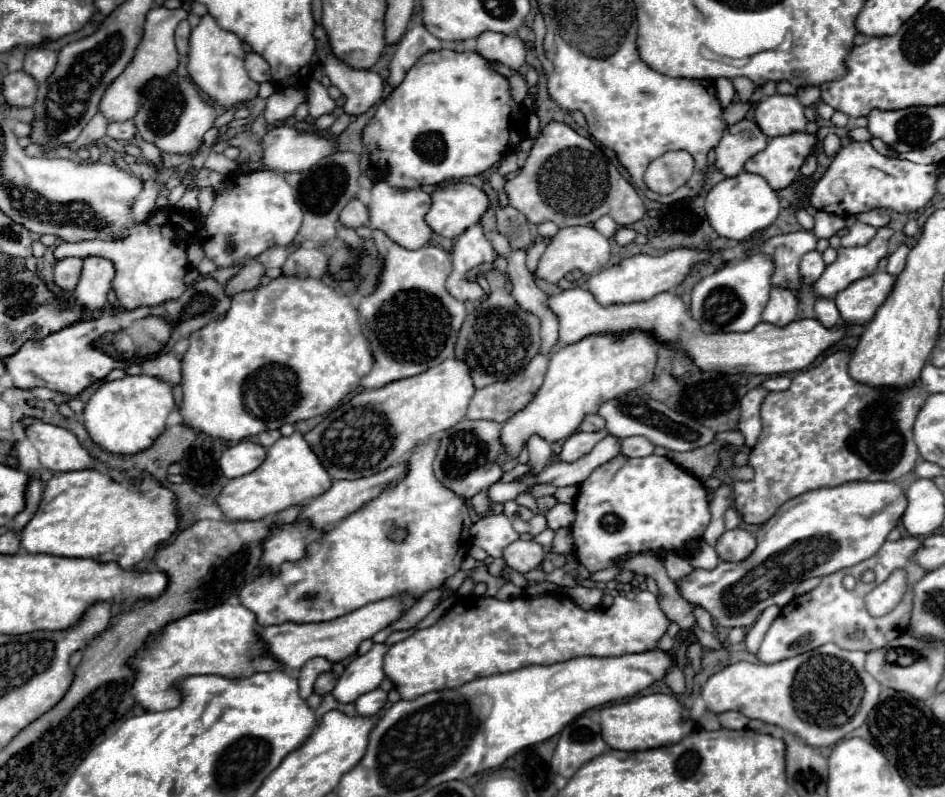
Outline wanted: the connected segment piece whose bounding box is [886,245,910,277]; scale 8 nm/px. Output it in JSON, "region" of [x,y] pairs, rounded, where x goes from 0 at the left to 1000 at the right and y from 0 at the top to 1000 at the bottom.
{"region":[[[952,307],[942,322],[940,322],[940,335],[938,335],[938,340],[942,343],[942,345],[952,345],[952,340],[957,338],[957,332],[959,332],[959,320],[961,320],[961,315],[963,315],[963,310],[961,307]]]}

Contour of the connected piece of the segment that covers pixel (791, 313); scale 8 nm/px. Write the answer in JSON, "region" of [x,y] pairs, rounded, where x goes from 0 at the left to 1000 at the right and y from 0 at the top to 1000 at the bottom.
{"region":[[[817,360],[815,378],[806,390],[806,403],[830,410],[842,400],[842,368],[828,360]]]}

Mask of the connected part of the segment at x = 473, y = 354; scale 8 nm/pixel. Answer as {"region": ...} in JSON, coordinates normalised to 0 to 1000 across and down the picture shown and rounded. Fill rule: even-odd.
{"region":[[[514,338],[508,345],[519,358],[516,375],[493,398],[483,430],[483,450],[491,450],[499,458],[497,471],[504,488],[529,476],[544,476],[571,440],[571,400],[546,383],[544,373],[535,365],[535,350],[527,338]]]}

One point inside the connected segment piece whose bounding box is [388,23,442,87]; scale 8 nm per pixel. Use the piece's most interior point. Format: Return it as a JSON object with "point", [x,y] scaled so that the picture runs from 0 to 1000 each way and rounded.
{"point":[440,53]}

